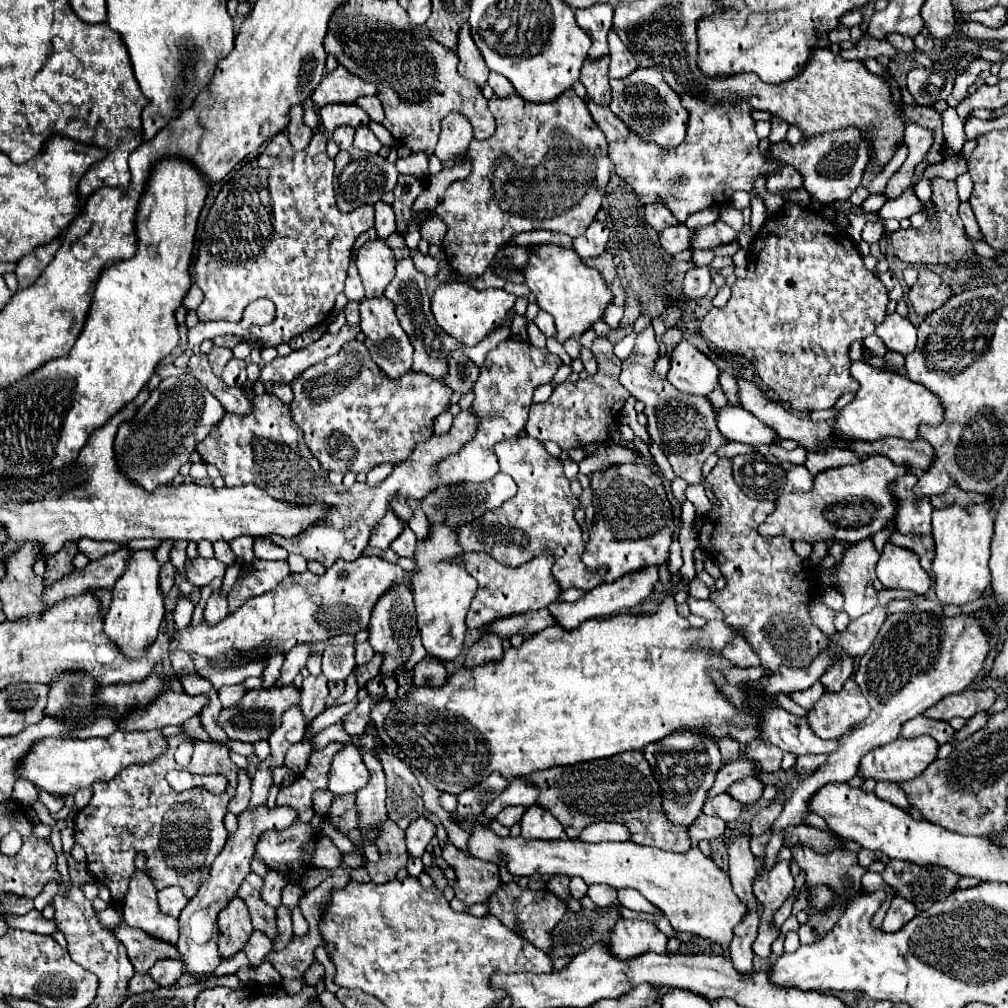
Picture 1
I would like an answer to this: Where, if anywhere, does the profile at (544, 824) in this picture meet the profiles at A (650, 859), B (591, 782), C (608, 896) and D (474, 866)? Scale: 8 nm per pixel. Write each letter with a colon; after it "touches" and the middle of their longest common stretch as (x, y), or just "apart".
A: touches (540, 839)
B: touches (551, 813)
C: apart
D: apart

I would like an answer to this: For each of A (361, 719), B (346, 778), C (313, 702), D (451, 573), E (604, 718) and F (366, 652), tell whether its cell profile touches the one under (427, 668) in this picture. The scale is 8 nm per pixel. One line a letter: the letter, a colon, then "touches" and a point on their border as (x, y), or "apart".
A: apart
B: apart
C: apart
D: touches (435, 656)
E: touches (431, 684)
F: apart

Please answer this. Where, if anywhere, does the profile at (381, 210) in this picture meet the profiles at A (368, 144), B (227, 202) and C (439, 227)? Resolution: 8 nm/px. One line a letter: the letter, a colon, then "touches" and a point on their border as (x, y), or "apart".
A: apart
B: touches (374, 216)
C: apart

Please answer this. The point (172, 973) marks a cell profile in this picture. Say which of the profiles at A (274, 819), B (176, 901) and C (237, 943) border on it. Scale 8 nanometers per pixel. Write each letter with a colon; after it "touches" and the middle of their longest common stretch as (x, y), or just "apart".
A: touches (181, 963)
B: apart
C: apart

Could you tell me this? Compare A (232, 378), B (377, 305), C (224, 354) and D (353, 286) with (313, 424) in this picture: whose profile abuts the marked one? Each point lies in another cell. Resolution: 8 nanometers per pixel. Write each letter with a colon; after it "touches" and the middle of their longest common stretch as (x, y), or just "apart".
A: apart
B: touches (380, 368)
C: apart
D: apart

